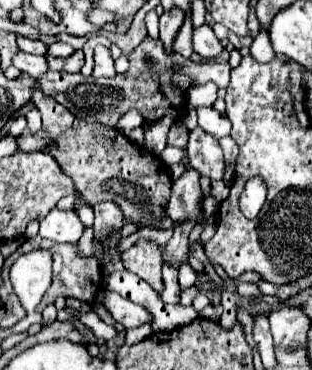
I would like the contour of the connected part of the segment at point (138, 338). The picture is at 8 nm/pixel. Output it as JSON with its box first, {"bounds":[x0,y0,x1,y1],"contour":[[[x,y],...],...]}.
{"bounds":[125,325,151,345],"contour":[[[151,325],[125,329],[125,345],[135,345],[135,343],[141,343],[141,341],[143,341],[143,339],[147,339],[149,335],[151,335]]]}

